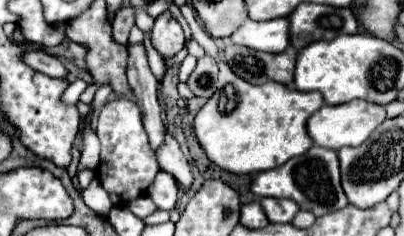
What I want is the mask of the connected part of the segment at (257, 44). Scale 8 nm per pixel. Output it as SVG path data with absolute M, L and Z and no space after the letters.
M272 19L272 21L246 21L240 29L236 29L230 37L234 45L242 45L256 51L266 53L282 53L288 47L288 19Z

